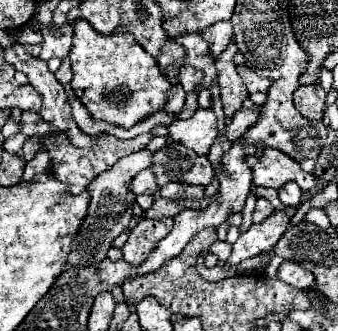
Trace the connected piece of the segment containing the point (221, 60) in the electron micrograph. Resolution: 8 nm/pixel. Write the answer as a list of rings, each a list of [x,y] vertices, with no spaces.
[[[231,42],[221,56],[215,58],[215,68],[217,68],[217,84],[221,90],[221,98],[223,98],[223,108],[225,108],[225,116],[233,116],[237,110],[241,110],[241,102],[247,100],[249,92],[245,88],[245,84],[241,82],[237,70],[235,70],[235,58],[237,54],[237,44]]]

